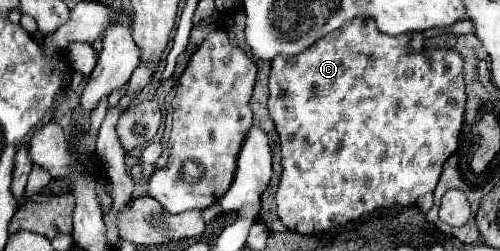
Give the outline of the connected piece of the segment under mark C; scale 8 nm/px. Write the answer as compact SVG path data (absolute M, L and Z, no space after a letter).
M354 17L354 21L346 21L342 29L336 29L334 33L320 37L314 45L310 45L310 49L298 53L298 57L274 57L270 71L268 111L280 135L280 157L282 157L282 177L276 191L276 203L278 203L278 217L290 231L298 231L304 235L326 231L332 225L344 225L380 207L416 203L420 195L434 191L442 173L442 165L458 147L458 135L464 121L466 93L464 93L462 57L452 49L430 49L426 53L424 51L416 53L412 49L408 51L408 41L410 41L409 34L390 37L388 34L380 33L372 17Z

